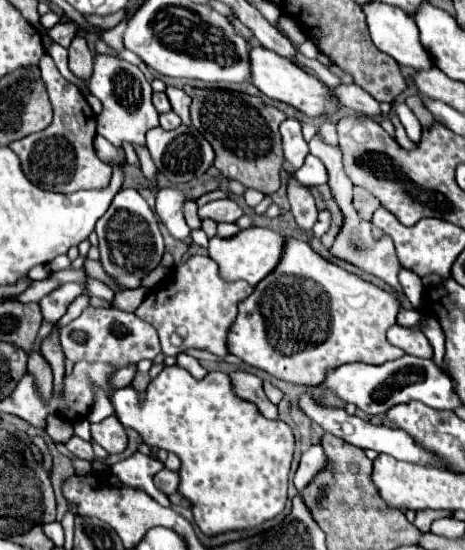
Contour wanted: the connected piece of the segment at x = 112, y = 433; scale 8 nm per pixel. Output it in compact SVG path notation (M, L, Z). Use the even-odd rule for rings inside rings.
M110 415L108 419L92 425L92 439L102 445L108 453L122 453L128 445L128 435L124 425L116 419L116 415Z

